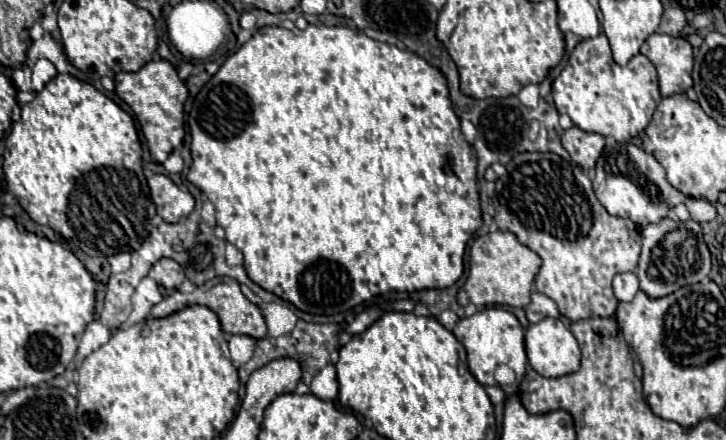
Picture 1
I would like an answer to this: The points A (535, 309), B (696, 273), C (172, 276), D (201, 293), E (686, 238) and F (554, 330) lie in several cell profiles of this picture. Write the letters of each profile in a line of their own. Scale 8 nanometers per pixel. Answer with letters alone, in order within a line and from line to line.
A
B E
C
D
F

